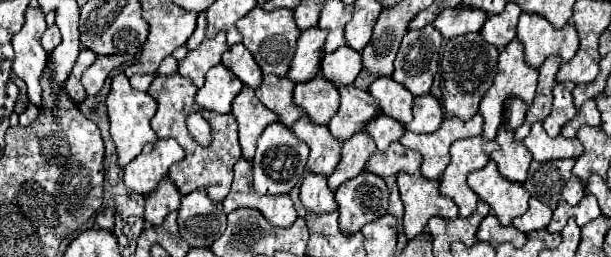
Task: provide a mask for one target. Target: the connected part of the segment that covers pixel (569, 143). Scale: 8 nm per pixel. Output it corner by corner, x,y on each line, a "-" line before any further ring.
537,123
531,127
531,135
523,141
525,147
531,151
533,159
537,161
551,161
551,159
575,159
583,153
579,139
565,139
563,135
551,139
543,125

